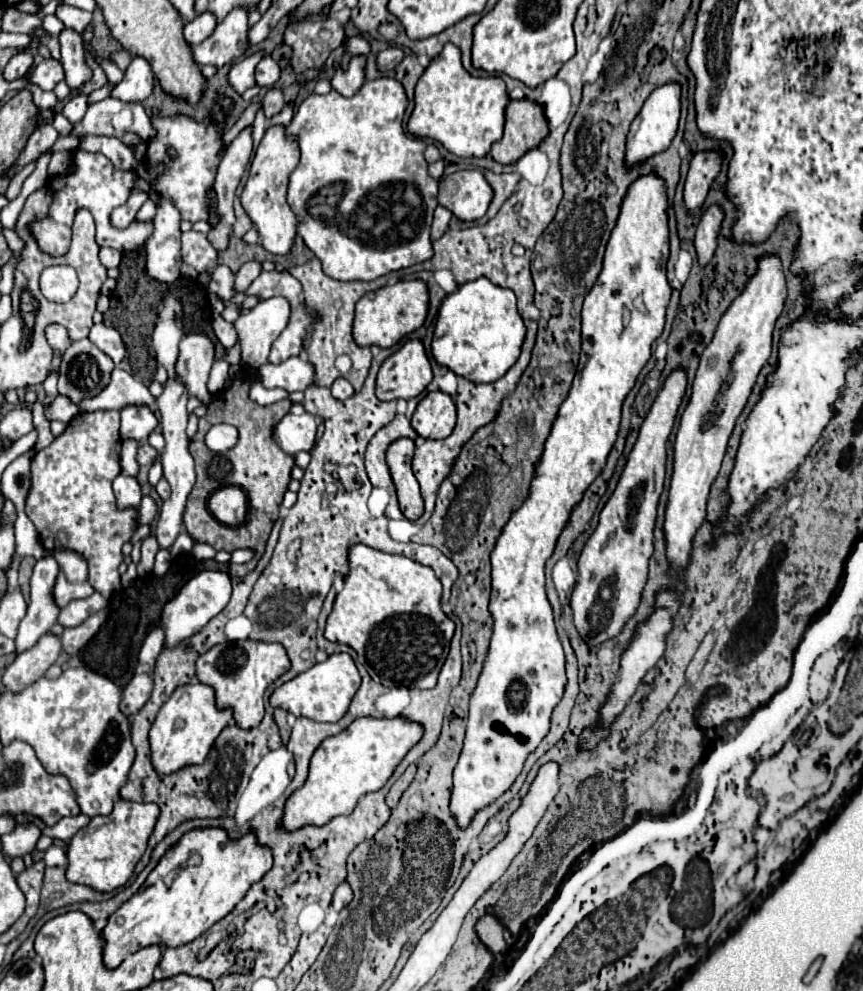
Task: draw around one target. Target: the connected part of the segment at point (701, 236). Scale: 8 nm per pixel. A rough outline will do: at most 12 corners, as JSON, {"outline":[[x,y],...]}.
{"outline":[[711,205],[699,221],[695,247],[701,267],[711,261],[723,207]]}

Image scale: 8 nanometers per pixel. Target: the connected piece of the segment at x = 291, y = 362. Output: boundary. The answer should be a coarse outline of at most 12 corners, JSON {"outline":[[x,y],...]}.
{"outline":[[299,357],[255,369],[267,389],[305,391],[315,369]]}

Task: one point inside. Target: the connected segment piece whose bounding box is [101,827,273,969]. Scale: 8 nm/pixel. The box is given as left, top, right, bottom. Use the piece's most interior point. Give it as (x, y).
(162, 913)

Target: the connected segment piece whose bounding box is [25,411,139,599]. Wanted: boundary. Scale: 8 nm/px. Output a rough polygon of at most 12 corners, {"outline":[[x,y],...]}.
{"outline":[[119,411],[75,415],[31,461],[25,513],[47,551],[121,589],[139,511],[119,509]]}

